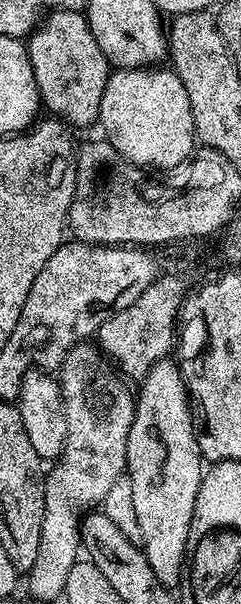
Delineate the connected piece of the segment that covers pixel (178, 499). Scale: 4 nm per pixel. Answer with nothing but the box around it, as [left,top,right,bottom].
[124,357,204,585]

